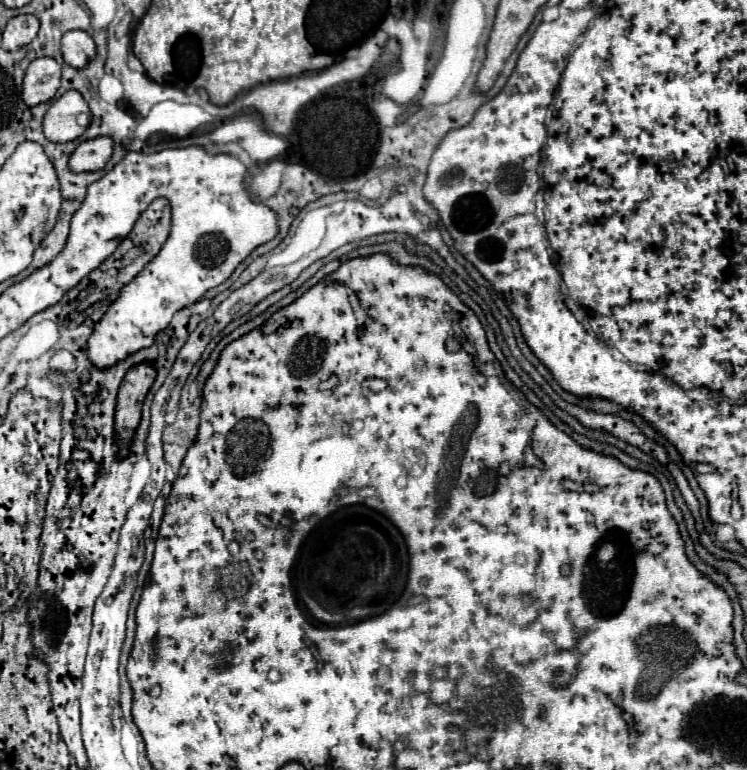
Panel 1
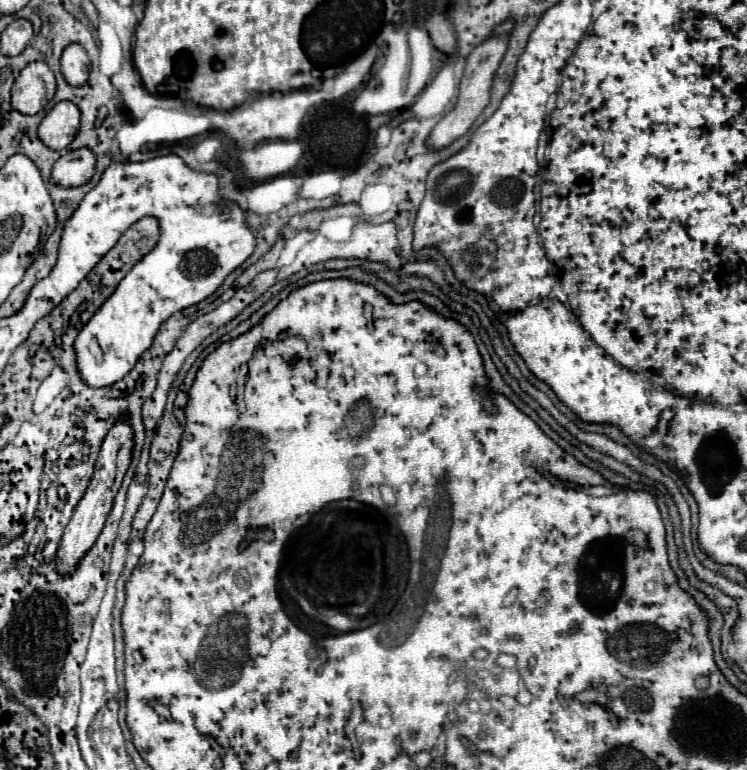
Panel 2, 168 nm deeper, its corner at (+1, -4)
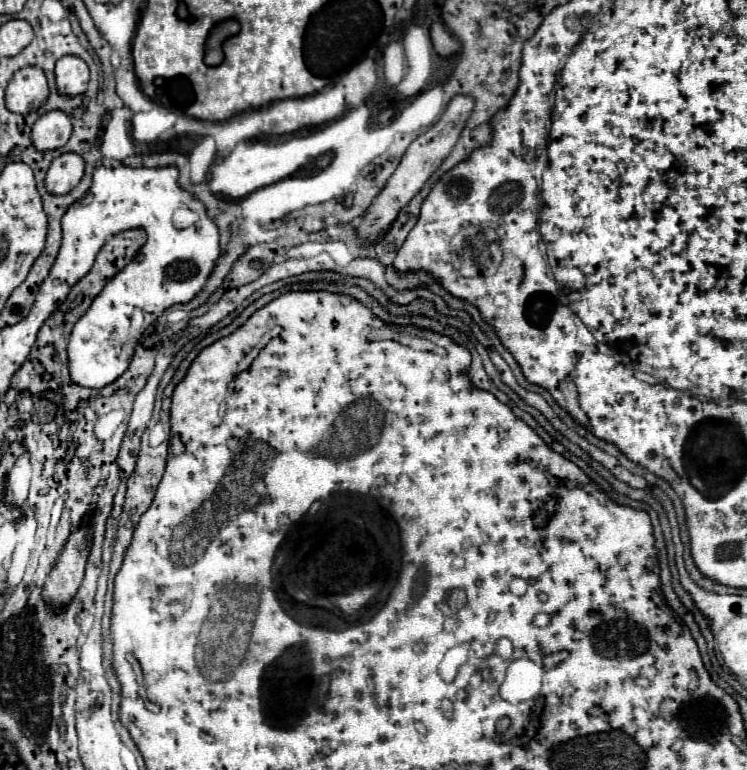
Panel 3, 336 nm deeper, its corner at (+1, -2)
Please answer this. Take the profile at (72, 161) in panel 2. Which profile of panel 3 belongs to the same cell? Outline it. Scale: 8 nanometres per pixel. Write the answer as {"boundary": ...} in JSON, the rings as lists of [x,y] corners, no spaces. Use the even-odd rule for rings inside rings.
{"boundary":[[[63,153],[51,163],[45,177],[45,189],[53,195],[65,195],[81,181],[83,171],[85,163],[81,155]]]}

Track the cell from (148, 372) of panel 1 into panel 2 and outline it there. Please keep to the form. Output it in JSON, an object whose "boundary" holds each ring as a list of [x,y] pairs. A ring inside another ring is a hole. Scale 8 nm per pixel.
{"boundary":[[[117,421],[113,425],[113,429],[107,433],[107,437],[101,445],[101,453],[99,453],[99,459],[95,463],[93,479],[91,479],[83,499],[77,503],[69,525],[65,527],[63,539],[61,539],[59,549],[57,549],[57,567],[55,567],[55,571],[59,575],[65,575],[65,577],[71,575],[75,571],[75,567],[79,565],[79,561],[85,557],[85,553],[95,545],[95,541],[97,541],[97,537],[99,537],[99,533],[105,525],[105,519],[111,511],[115,493],[119,491],[123,475],[127,473],[127,467],[131,463],[131,449],[133,449],[133,429],[127,421]]]}

